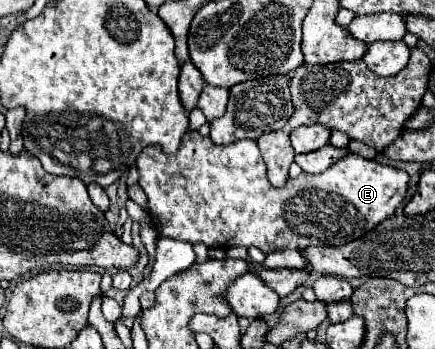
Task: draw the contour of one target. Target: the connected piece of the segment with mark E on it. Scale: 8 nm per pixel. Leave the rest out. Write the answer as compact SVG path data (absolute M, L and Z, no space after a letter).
M188 131L182 139L182 145L180 145L180 151L174 153L174 155L168 155L164 151L160 151L158 145L150 145L150 147L144 147L144 151L138 155L138 161L136 161L136 169L138 169L138 185L144 189L146 197L148 197L148 209L150 209L150 217L152 217L152 223L156 227L156 231L162 235L162 237L172 237L172 239L180 239L180 241L186 241L186 243L204 243L208 247L234 247L234 245L240 245L240 247L258 247L262 249L264 253L272 253L272 251L278 251L278 249L304 249L304 247L310 247L310 245L342 245L342 243L350 243L358 237L362 237L364 233L368 233L370 229L374 229L378 223L394 217L396 209L400 207L400 203L404 201L406 197L406 191L408 191L408 181L410 181L410 175L402 169L396 169L392 165L382 165L374 159L364 159L360 155L346 155L344 159L340 159L338 163L334 163L332 167L328 167L324 173L318 173L318 175L310 175L310 173L300 173L296 179L290 179L290 189L274 189L270 185L270 181L266 179L266 167L264 167L264 161L262 161L262 155L260 155L260 149L256 145L256 141L236 141L236 143L230 143L226 147L218 147L214 145L208 137L200 137L198 131Z

